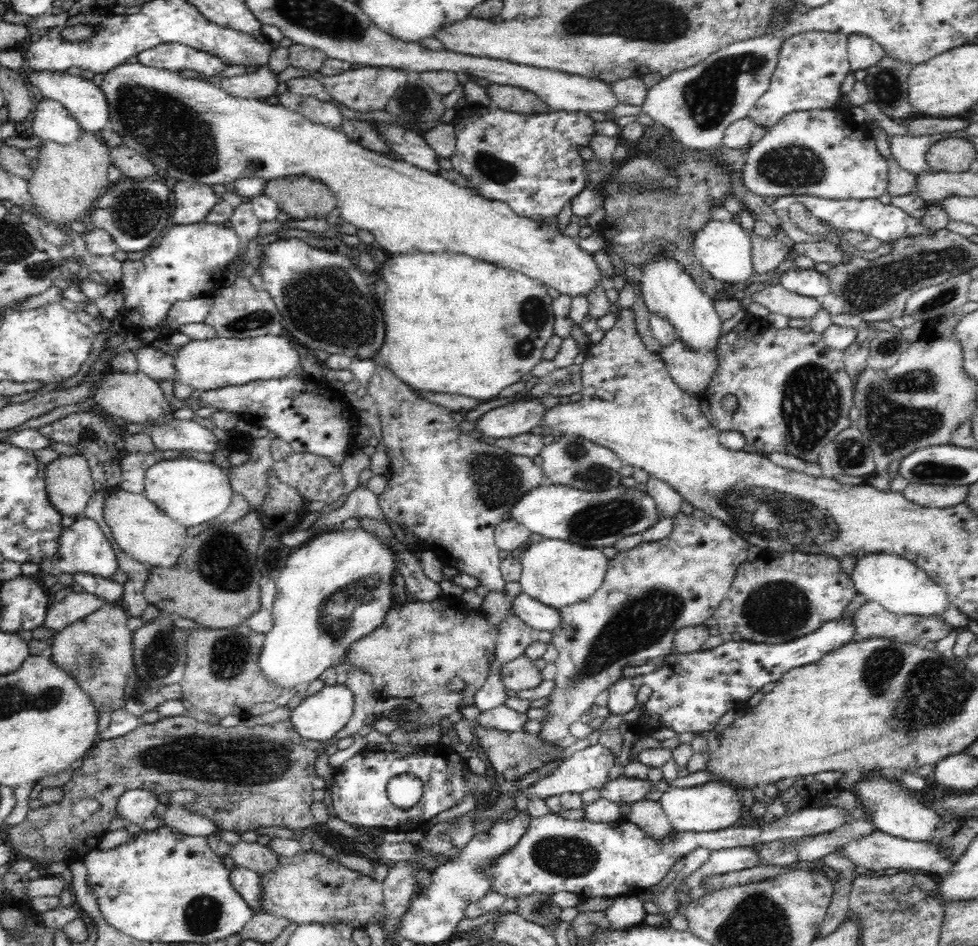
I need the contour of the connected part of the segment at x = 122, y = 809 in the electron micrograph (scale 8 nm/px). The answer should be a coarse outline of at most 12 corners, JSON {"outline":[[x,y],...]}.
{"outline":[[152,791],[123,792],[116,816],[142,825],[156,810]]}

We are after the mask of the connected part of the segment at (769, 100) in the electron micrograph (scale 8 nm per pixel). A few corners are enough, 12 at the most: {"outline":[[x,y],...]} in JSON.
{"outline":[[845,35],[788,37],[749,118],[837,108],[852,73]]}

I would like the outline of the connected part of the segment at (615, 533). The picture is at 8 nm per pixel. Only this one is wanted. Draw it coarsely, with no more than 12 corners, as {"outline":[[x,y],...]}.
{"outline":[[545,482],[509,512],[530,533],[600,550],[661,519],[648,493]]}

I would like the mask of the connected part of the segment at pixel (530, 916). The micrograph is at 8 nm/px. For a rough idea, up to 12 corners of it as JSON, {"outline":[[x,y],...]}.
{"outline":[[550,894],[517,899],[517,913],[540,926],[556,923],[562,908]]}

